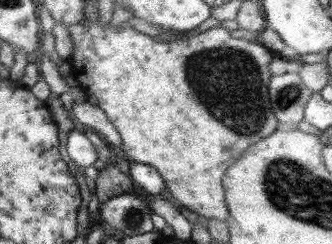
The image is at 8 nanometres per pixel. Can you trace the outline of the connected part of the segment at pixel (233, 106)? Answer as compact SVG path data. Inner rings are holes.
M84 16L84 19L79 23L67 27L70 33L71 48L75 49L68 58L72 65L71 75L77 78L80 89L85 91L87 97L106 113L108 121L117 129L121 139L122 157L154 167L161 174L166 190L175 197L179 207L186 207L193 213L203 215L207 219L220 219L227 222L229 212L227 211L226 197L222 185L222 179L225 177L226 171L237 159L241 159L241 155L247 151L247 147L251 147L253 143L257 143L257 141L279 129L280 123L275 119L276 115L273 113L268 92L270 77L272 76L269 69L269 64L273 59L271 50L265 49L261 43L247 41L247 37L232 37L230 32L221 26L206 29L205 32L189 38L166 42L165 40L155 40L155 38L129 27L125 30L117 30L117 19L107 25L101 25L97 20L89 24L89 28L85 26L85 23L87 23L87 20Z

